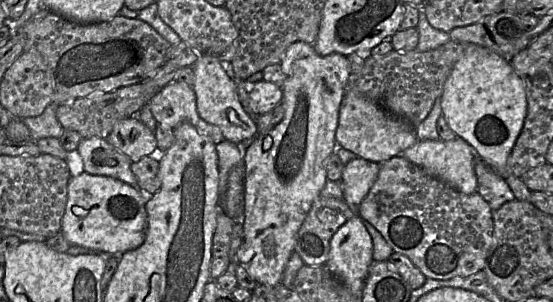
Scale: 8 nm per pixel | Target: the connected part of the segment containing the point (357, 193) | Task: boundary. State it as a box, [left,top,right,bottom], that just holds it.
[341,157,380,215]

